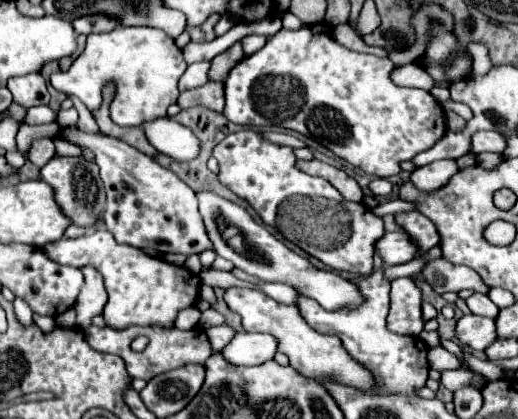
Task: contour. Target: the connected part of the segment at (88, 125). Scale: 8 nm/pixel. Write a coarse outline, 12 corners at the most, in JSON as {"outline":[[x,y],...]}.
{"outline":[[75,96],[69,97],[79,114],[77,127],[86,133],[99,128],[86,106]]}

